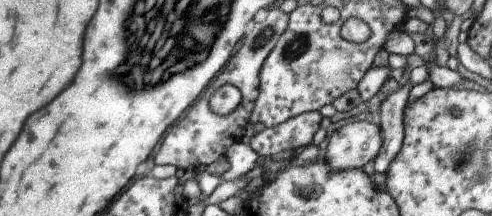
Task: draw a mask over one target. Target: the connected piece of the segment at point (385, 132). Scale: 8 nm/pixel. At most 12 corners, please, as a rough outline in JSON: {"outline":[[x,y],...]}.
{"outline":[[406,82],[379,105],[375,120],[381,145],[372,159],[384,173],[400,148]]}

